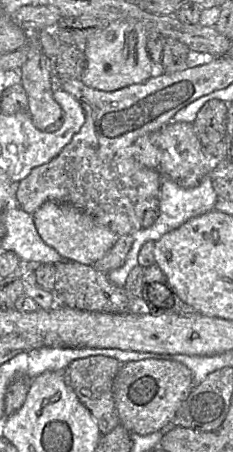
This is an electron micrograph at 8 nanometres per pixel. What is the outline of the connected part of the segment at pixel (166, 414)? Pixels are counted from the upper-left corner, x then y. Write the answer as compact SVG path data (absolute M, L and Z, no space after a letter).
M145 359L122 364L113 382L113 396L120 425L130 434L165 431L193 388L191 370L173 360Z

